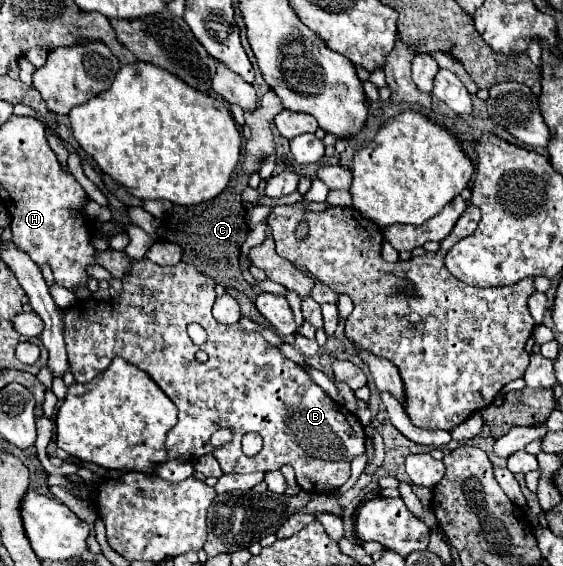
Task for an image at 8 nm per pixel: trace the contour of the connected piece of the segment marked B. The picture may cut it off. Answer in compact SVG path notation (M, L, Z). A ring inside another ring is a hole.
M148 258L136 260L132 272L122 280L122 292L118 298L96 302L96 300L78 300L68 310L64 310L64 336L68 360L74 372L76 382L90 382L98 372L108 368L114 356L122 356L140 370L148 372L152 380L162 388L162 392L178 408L178 424L166 434L166 452L170 458L194 462L202 454L214 452L214 458L220 462L222 472L270 472L280 470L284 464L290 464L296 472L296 482L302 490L310 494L328 494L344 486L350 478L350 462L364 454L366 434L358 418L346 410L346 406L334 402L320 386L316 386L308 374L292 360L284 358L274 346L270 346L260 334L244 332L238 324L222 324L212 316L214 280L200 274L190 264L178 262L174 266L156 266ZM190 322L198 322L202 328L210 328L208 340L202 346L196 346L186 328ZM204 350L210 358L208 362L196 362L194 354ZM220 430L234 430L232 442L212 450L210 436ZM246 432L258 432L264 438L262 450L248 458L242 452L240 440Z

